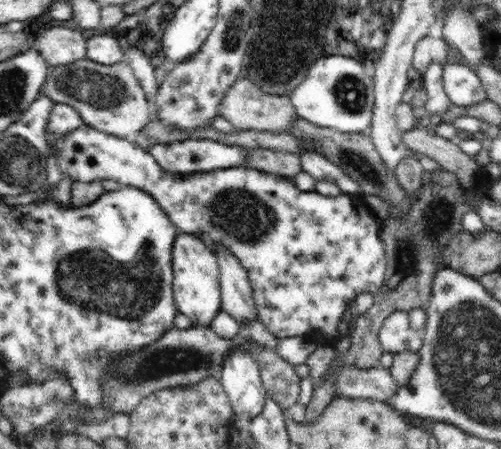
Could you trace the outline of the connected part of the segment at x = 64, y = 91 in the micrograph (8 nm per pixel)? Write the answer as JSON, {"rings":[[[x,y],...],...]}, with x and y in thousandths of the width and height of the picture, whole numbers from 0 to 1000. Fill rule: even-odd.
{"rings":[[[164,131],[132,147],[100,149],[82,209],[110,229],[136,232],[152,243],[166,276],[240,307],[279,294],[307,269],[287,203],[250,134],[212,147]]]}

